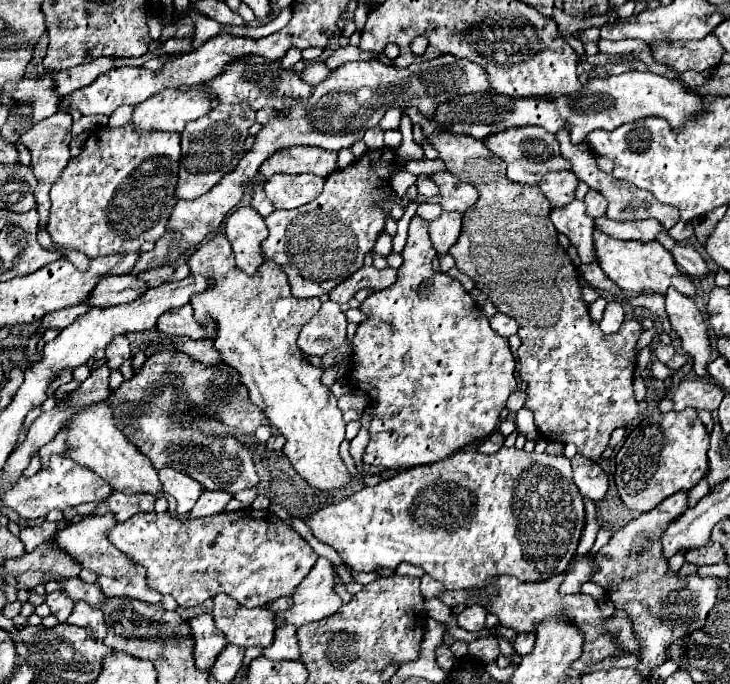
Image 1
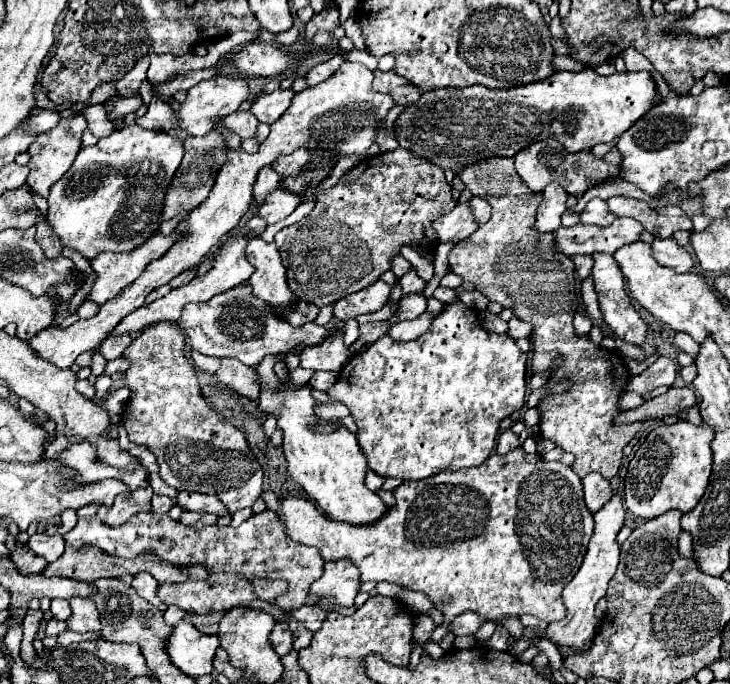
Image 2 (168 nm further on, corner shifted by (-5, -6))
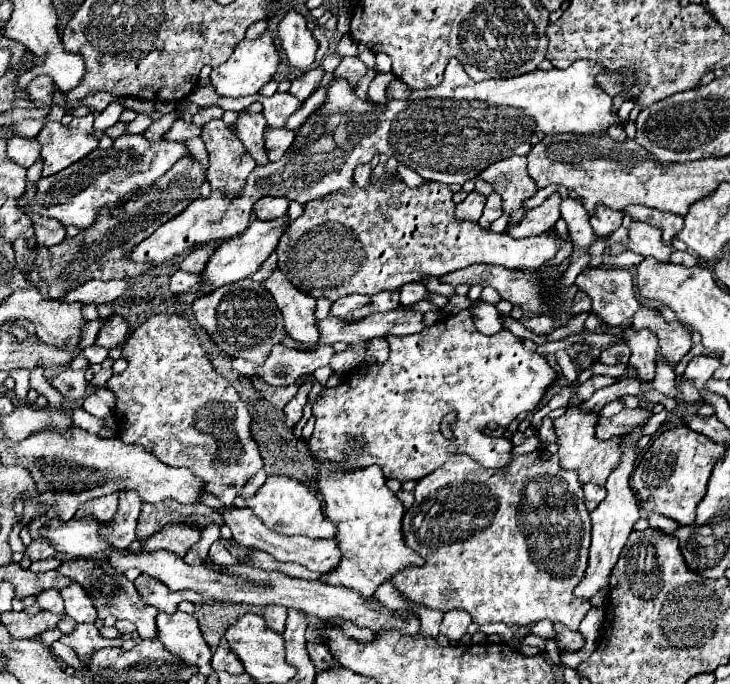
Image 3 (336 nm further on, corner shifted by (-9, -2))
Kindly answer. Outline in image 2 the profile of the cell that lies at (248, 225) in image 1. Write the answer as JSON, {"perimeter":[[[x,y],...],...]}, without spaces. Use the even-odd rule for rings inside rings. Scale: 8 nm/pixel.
{"perimeter":[[[245,234],[247,238],[247,260],[255,268],[249,278],[249,286],[257,298],[265,300],[271,306],[285,308],[293,302],[293,292],[285,280],[285,268],[281,264],[281,256],[277,252],[275,242],[265,242],[261,234]]]}

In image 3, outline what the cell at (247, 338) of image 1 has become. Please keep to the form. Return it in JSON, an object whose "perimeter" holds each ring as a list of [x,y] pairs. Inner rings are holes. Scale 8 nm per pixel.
{"perimeter":[[[379,466],[355,472],[337,470],[333,474],[321,470],[317,476],[317,488],[325,500],[325,516],[337,526],[339,534],[335,534],[335,538],[341,548],[339,570],[325,574],[323,582],[347,586],[361,592],[363,598],[371,598],[373,592],[383,582],[389,582],[397,572],[425,564],[425,560],[405,544],[401,530],[405,508],[385,482],[387,480]]]}

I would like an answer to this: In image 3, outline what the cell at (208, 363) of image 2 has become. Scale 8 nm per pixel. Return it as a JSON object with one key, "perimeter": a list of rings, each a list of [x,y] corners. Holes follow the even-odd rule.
{"perimeter":[[[275,344],[261,366],[247,360],[233,360],[233,368],[245,378],[257,376],[273,386],[289,386],[295,384],[299,376],[313,374],[319,366],[327,366],[333,354],[335,352],[331,346],[319,346],[313,352],[303,352],[295,348],[285,348],[283,344]]]}

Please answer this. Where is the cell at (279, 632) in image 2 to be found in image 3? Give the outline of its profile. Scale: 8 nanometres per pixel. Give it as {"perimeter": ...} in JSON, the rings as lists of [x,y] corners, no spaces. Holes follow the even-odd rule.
{"perimeter":[[[265,606],[261,616],[265,618],[267,626],[279,634],[283,634],[283,628],[285,628],[285,620],[287,620],[287,608],[283,606]]]}

